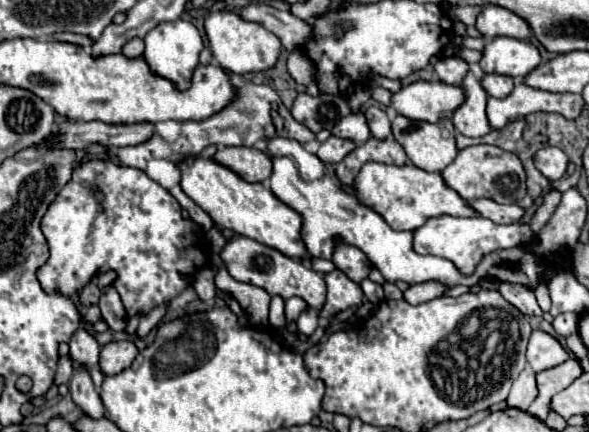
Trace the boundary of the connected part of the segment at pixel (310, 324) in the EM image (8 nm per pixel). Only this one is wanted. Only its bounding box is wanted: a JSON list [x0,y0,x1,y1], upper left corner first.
[298,309,318,337]

